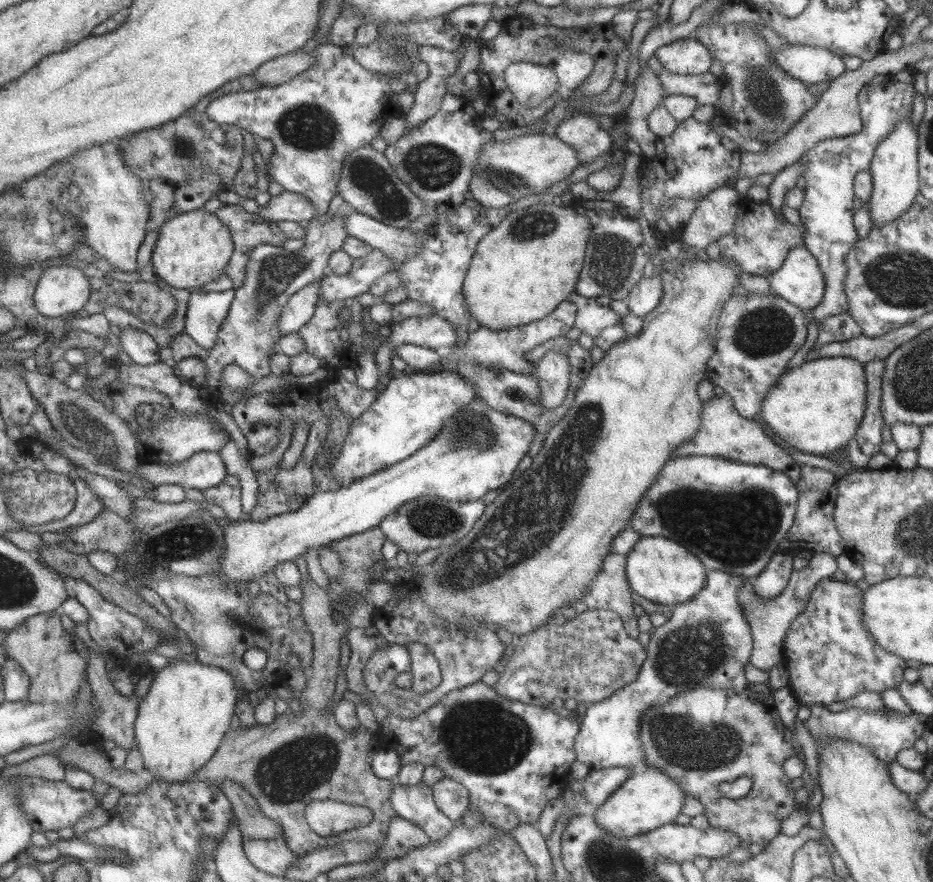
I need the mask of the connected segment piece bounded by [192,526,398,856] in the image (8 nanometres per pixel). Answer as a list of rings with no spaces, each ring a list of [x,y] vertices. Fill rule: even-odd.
[[[375,526],[336,541],[329,541],[324,544],[323,548],[331,549],[338,554],[340,571],[336,577],[328,578],[326,589],[317,586],[311,580],[309,573],[305,574],[305,580],[303,579],[298,584],[302,590],[302,598],[298,602],[301,616],[312,634],[312,666],[307,673],[306,686],[298,694],[298,703],[302,706],[301,714],[296,716],[287,710],[284,714],[275,716],[275,720],[263,728],[257,724],[249,729],[243,729],[243,726],[239,724],[234,725],[227,732],[221,748],[217,750],[214,758],[211,758],[211,762],[207,762],[207,766],[203,766],[192,778],[193,781],[214,782],[221,787],[228,780],[239,782],[243,790],[246,790],[256,800],[260,811],[269,820],[279,824],[286,845],[299,856],[318,848],[331,846],[327,844],[327,838],[313,833],[305,820],[304,810],[311,801],[332,800],[367,807],[372,812],[372,820],[359,831],[354,831],[351,834],[351,840],[352,842],[370,842],[376,844],[378,848],[385,848],[389,822],[398,816],[390,803],[390,792],[394,787],[393,780],[375,776],[370,766],[372,760],[369,758],[373,758],[375,752],[379,750],[377,736],[363,726],[357,727],[355,731],[343,731],[334,720],[332,712],[327,708],[327,702],[332,696],[336,676],[339,673],[339,640],[350,628],[348,614],[351,614],[352,606],[366,602],[366,592],[369,590],[369,585],[375,581],[367,575],[367,572],[369,568],[373,568],[375,562],[382,560],[381,547],[385,539],[383,532]]]

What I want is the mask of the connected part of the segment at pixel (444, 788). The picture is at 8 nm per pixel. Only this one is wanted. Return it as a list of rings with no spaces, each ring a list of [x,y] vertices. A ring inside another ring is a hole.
[[[447,777],[434,783],[430,789],[432,790],[434,805],[453,824],[459,822],[459,818],[462,818],[462,814],[470,806],[467,789]]]

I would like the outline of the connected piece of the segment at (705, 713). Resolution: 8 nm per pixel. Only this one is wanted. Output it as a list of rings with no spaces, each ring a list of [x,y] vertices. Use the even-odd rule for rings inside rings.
[[[692,689],[681,692],[663,705],[649,707],[639,719],[639,740],[643,745],[645,765],[669,775],[687,795],[701,802],[709,827],[726,829],[739,841],[761,847],[780,834],[782,818],[796,810],[791,778],[783,774],[783,762],[789,756],[795,756],[795,752],[799,752],[801,748],[793,741],[785,743],[783,730],[772,696],[746,691],[735,693],[716,689]],[[738,776],[750,778],[753,788],[741,798],[725,798],[719,792],[718,784],[731,782]]]

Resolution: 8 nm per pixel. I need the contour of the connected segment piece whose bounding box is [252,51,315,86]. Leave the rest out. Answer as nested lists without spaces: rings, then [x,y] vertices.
[[[294,51],[264,62],[252,75],[262,86],[275,86],[311,68],[314,62],[315,59],[311,52]]]

